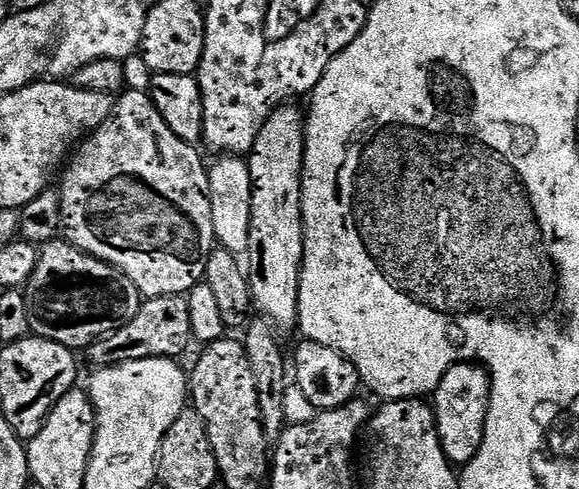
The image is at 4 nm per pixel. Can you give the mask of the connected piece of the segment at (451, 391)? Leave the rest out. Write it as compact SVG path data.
M455 363L441 379L439 388L433 394L435 431L443 448L443 456L455 467L465 467L477 455L483 442L483 428L487 422L487 402L491 400L491 378L486 368L475 363Z

